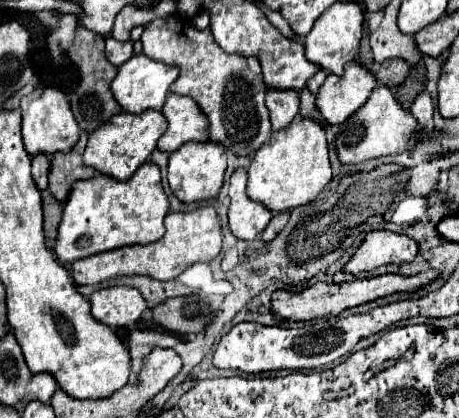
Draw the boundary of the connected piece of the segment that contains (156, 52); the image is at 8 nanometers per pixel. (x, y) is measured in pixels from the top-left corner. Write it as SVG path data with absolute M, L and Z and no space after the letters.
M177 16L157 18L145 26L141 36L143 54L179 68L179 78L171 84L173 94L191 96L209 120L209 140L223 144L235 156L257 152L271 134L269 112L265 108L265 84L259 62L251 56L227 54L211 36L211 30L197 30Z

